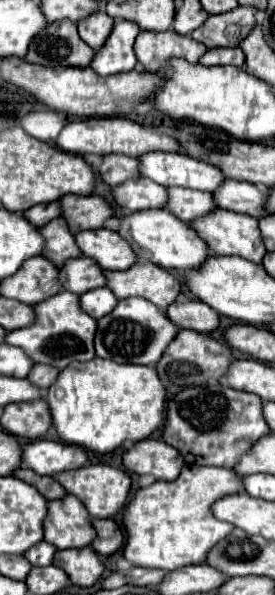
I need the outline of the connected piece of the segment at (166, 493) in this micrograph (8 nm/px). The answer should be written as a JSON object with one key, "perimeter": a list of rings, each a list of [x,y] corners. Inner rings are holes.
{"perimeter":[[[184,466],[176,480],[158,480],[152,486],[140,488],[124,508],[124,528],[128,534],[124,558],[134,562],[134,566],[160,568],[166,572],[202,564],[206,550],[234,530],[228,522],[214,518],[212,504],[238,492],[244,492],[242,476],[232,468],[220,466]]]}

